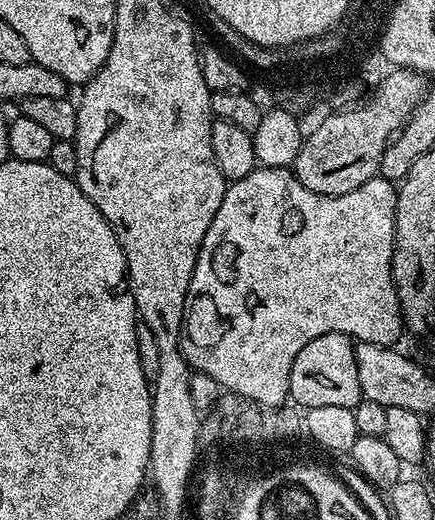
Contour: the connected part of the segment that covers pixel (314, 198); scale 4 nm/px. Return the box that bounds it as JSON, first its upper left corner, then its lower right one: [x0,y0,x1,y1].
[182,165,404,409]

